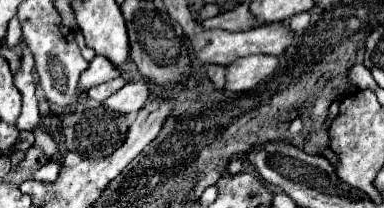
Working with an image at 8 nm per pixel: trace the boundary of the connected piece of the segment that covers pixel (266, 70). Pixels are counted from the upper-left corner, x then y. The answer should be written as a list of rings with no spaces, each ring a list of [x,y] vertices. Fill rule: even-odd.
[[[248,55],[234,61],[226,71],[228,91],[248,91],[278,69],[278,57],[274,55]]]

